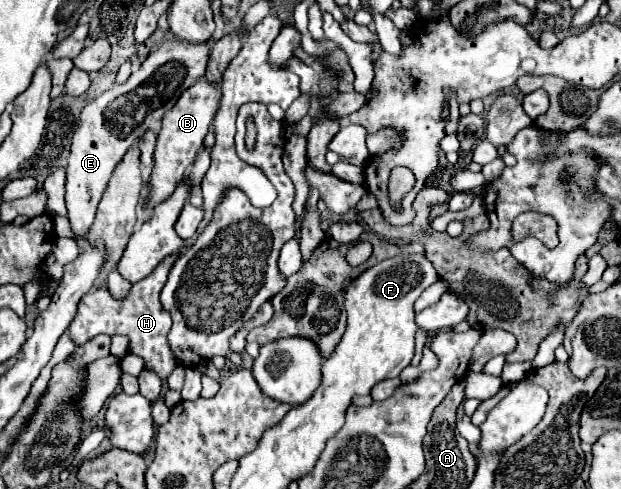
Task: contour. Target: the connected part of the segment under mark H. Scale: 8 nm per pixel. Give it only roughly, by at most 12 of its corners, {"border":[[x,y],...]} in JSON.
{"border":[[176,257],[132,285],[124,301],[106,287],[82,297],[72,341],[126,335],[146,369],[176,367],[172,319],[158,297]]}

